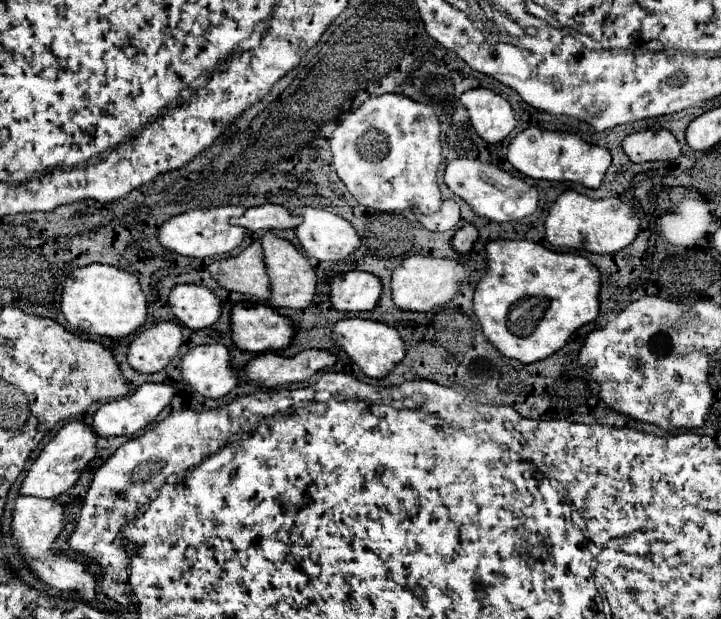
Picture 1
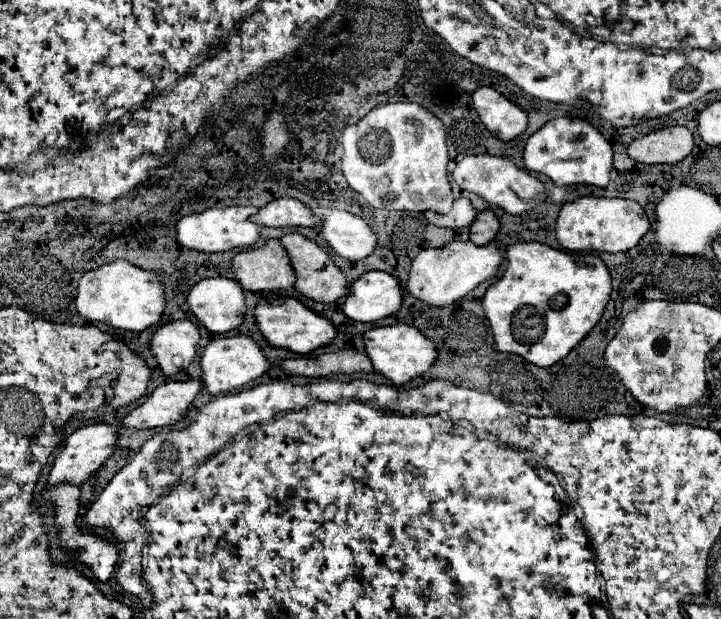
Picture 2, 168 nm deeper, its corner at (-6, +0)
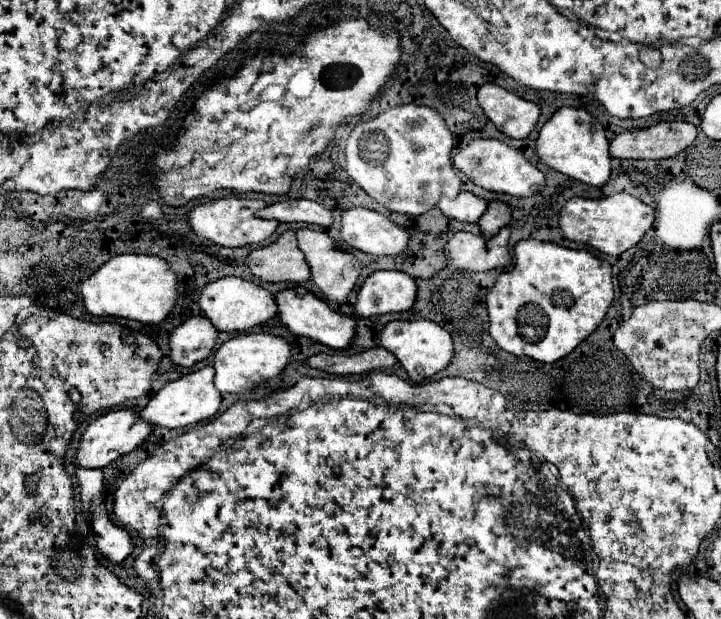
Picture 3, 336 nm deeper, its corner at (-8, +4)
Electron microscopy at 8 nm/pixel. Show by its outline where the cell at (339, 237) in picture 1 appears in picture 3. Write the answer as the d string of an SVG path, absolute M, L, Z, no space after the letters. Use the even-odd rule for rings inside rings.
M366 208L344 210L340 234L350 248L372 256L396 256L408 248L408 232L404 228Z

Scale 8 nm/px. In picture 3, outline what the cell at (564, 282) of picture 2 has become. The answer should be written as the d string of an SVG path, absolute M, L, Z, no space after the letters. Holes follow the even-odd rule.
M520 240L514 246L514 268L500 274L494 288L486 298L490 316L490 336L496 344L516 356L530 356L538 362L554 364L568 356L584 338L588 338L604 320L608 306L614 298L612 290L612 268L608 262L600 262L588 250L564 248L552 242Z

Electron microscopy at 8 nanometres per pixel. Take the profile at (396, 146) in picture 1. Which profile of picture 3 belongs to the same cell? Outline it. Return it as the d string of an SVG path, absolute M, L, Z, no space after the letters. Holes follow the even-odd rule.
M400 104L356 124L346 142L346 172L388 210L420 216L432 210L440 196L456 198L460 192L462 180L450 160L452 146L452 134L434 108Z

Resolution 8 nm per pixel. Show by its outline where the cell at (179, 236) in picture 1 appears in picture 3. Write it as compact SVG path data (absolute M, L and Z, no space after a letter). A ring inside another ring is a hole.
M226 196L226 198L214 200L214 202L196 206L188 214L188 224L190 224L194 234L198 234L198 236L202 236L206 240L212 240L218 246L238 248L238 246L248 246L248 244L260 244L268 236L272 236L272 232L278 226L276 220L262 220L262 218L256 216L256 212L262 210L264 206L266 206L266 202L262 202L262 200Z

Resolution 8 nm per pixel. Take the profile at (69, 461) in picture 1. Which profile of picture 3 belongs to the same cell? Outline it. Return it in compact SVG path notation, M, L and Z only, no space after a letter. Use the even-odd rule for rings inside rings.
M114 410L108 414L98 416L94 422L88 424L84 434L80 436L80 444L76 448L76 466L80 468L102 468L114 462L116 458L132 452L138 444L146 440L152 426L136 416L132 410Z

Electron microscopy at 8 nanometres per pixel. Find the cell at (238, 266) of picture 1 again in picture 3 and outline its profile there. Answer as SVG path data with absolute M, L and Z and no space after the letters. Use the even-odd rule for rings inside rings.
M292 230L284 232L276 242L252 250L246 264L262 282L302 284L310 276L310 268L296 244L296 234Z

